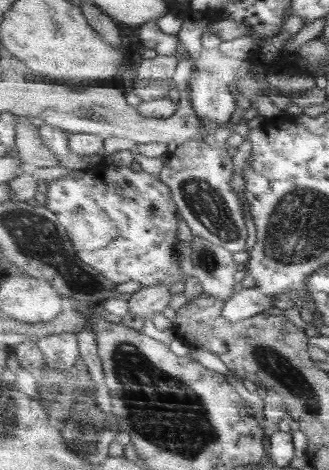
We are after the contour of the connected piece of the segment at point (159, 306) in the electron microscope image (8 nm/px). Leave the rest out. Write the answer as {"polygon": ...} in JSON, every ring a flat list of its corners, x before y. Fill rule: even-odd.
{"polygon":[[165,283,155,285,155,287,143,286,130,300,130,314,144,320,155,319,159,313,163,313,169,307,171,296,170,287]]}

